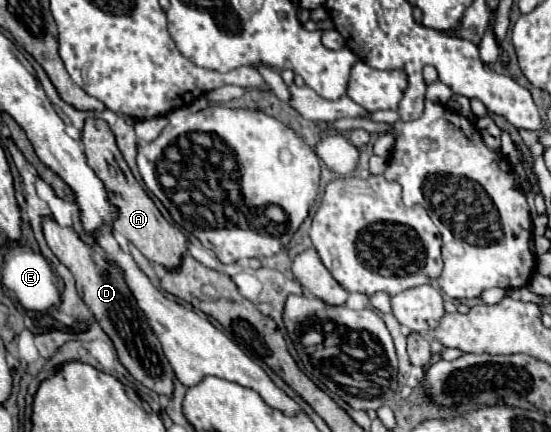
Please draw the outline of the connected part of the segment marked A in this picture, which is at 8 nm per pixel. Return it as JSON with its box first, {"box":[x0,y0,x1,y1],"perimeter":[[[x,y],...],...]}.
{"box":[81,118,187,268],"perimeter":[[[95,118],[95,122],[85,122],[83,132],[81,132],[81,142],[85,146],[87,164],[93,168],[97,178],[105,184],[107,198],[117,208],[117,218],[113,222],[113,230],[117,234],[123,234],[129,242],[133,242],[149,262],[161,264],[163,268],[177,268],[181,256],[187,250],[187,238],[179,228],[175,228],[161,216],[155,202],[147,196],[147,192],[141,188],[141,184],[133,178],[127,162],[123,160],[117,144],[115,144],[115,136],[113,136],[109,124],[101,118]]]}

